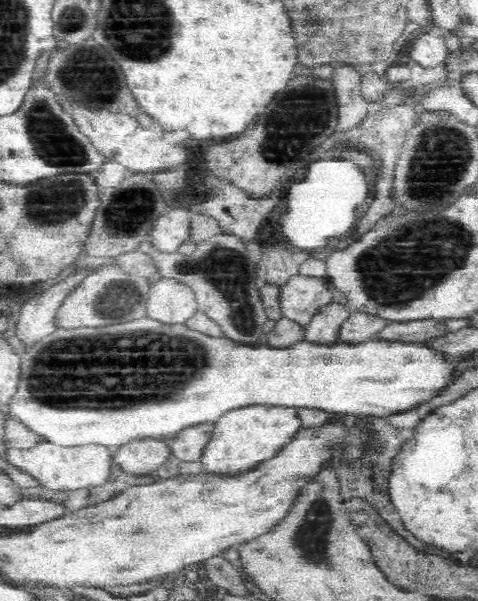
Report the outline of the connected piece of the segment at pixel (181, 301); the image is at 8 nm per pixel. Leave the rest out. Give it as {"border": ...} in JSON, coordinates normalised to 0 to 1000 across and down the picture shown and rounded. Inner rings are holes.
{"border":[[[358,463],[320,466],[303,501],[308,526],[345,539],[383,539],[414,509],[404,483]]]}

